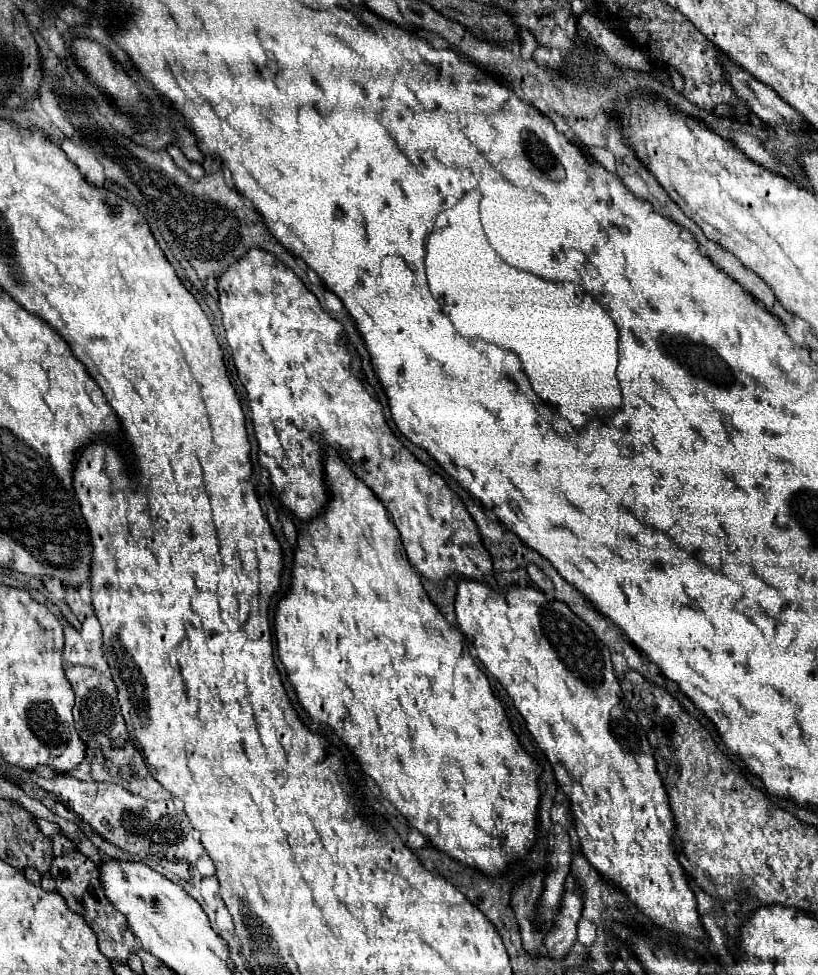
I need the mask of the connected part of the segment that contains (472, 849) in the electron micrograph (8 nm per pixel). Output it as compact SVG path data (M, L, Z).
M329 446L323 448L323 474L327 484L327 502L323 510L307 520L297 524L297 544L293 548L293 570L291 570L291 588L275 606L275 634L277 634L277 652L281 662L287 668L289 682L293 684L301 706L309 712L311 718L321 720L335 728L337 736L349 746L349 750L357 756L363 772L371 776L379 786L383 796L403 814L413 828L417 828L423 836L431 840L433 846L447 852L449 856L461 860L465 866L473 866L485 874L501 874L513 858L523 858L527 848L531 848L535 840L537 826L537 804L539 804L539 788L537 778L541 774L541 766L527 756L521 748L517 736L513 734L507 716L503 712L501 702L493 696L487 676L475 666L473 658L465 650L465 640L461 630L449 624L439 608L429 600L419 574L409 564L407 554L403 550L399 532L391 520L387 508L375 498L373 490L343 462L339 454L335 454Z

